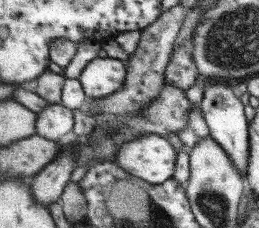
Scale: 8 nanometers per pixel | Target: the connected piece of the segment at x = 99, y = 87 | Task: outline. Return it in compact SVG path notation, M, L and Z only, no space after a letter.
M111 57L94 59L80 77L89 99L110 96L124 87L128 76L128 63Z

